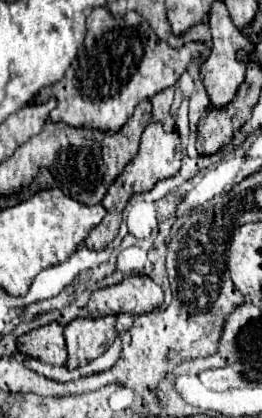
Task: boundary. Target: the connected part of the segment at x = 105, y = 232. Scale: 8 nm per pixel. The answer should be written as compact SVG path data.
M152 122L146 126L146 130L142 132L142 140L140 140L140 150L136 154L136 158L124 168L124 172L114 180L114 184L108 188L106 198L102 200L102 206L106 208L106 216L104 220L88 234L88 238L84 240L86 248L90 250L104 250L118 234L120 228L120 218L122 218L122 210L128 202L128 198L136 192L148 192L154 188L156 182L172 178L178 170L180 170L180 158L182 158L182 148L180 148L180 138L176 132L164 132L162 124Z

